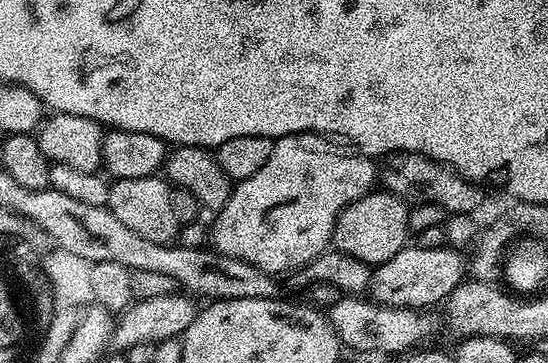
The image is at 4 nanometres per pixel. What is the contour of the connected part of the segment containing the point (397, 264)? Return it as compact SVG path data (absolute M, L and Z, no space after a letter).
M407 245L399 253L395 253L395 257L391 257L385 263L378 263L372 268L373 280L369 283L368 294L371 296L374 303L381 304L383 306L433 309L433 306L435 306L436 303L437 306L444 304L445 300L448 299L449 294L453 292L453 290L456 289L457 286L466 278L467 263L464 258L461 260L461 255L462 252L460 250L454 249L448 245L440 247L439 249L423 249L422 247L418 247L416 245Z

